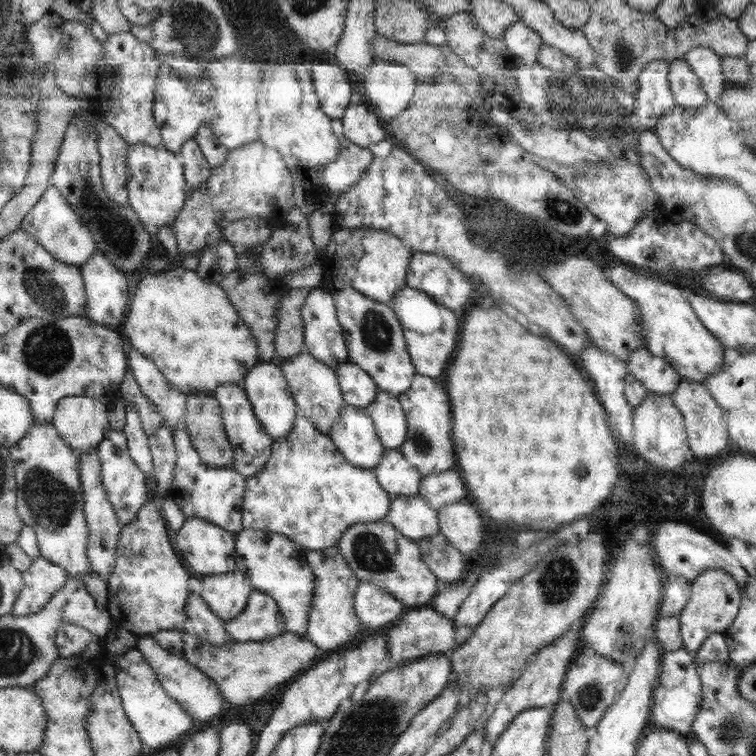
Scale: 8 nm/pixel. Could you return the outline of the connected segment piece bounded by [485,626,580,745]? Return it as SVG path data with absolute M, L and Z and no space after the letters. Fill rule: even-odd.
M574 626L552 644L541 648L530 664L517 675L509 688L503 692L503 697L496 703L494 710L489 713L485 722L485 738L493 745L498 737L508 728L508 725L520 712L542 707L553 707L562 697L562 681L575 656L575 644L579 643L579 626Z

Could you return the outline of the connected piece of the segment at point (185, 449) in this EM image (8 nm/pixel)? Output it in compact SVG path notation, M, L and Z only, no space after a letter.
M184 427L175 428L173 437L177 463L168 490L169 497L181 508L185 519L196 517L228 532L240 533L243 530L242 507L247 478L233 468L210 467L202 462Z

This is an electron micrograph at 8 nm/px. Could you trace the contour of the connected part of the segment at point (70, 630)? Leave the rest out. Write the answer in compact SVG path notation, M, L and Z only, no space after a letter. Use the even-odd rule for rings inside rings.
M69 622L60 623L55 634L58 655L66 659L80 657L94 639L94 635L81 626Z

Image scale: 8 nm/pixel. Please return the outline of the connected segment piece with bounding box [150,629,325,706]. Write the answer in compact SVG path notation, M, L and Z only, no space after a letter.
M161 630L150 635L162 648L182 657L200 672L206 673L206 676L218 685L224 700L236 706L250 704L264 697L274 686L294 680L296 675L316 665L325 655L305 635L294 634L288 630L273 639L245 643L233 641L222 646L214 646L189 630Z

